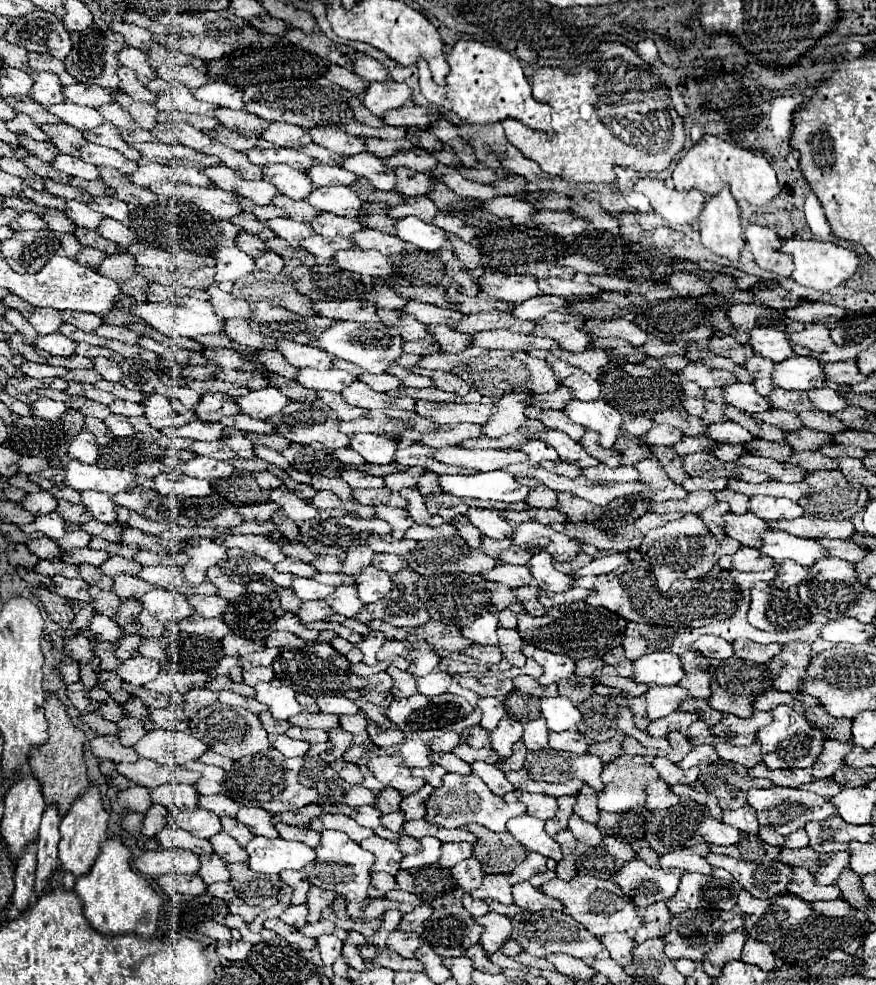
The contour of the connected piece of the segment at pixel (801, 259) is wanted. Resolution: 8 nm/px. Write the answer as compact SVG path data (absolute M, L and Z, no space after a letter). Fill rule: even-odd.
M788 238L788 240L782 240L782 246L780 246L782 252L790 254L792 260L794 260L794 272L792 272L792 278L802 284L802 286L810 286L814 290L832 290L836 286L840 286L842 282L846 282L848 278L852 278L852 274L856 272L858 268L858 254L852 252L852 250L846 250L838 244L832 244L832 242L822 242L822 240L802 240L802 238Z

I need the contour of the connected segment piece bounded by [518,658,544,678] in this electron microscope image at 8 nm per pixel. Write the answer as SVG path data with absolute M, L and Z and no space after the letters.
M526 660L526 666L524 668L518 668L518 674L528 674L532 678L540 678L544 672L544 668L540 664L536 664L536 660Z

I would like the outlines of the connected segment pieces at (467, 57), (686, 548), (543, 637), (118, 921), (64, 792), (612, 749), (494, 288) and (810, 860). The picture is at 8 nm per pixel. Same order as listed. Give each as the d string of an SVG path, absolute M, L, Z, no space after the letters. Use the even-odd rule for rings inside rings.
M460 38L448 50L446 60L450 64L450 74L446 76L444 86L438 86L430 78L430 68L422 58L416 64L420 70L420 88L428 102L454 110L462 120L476 124L478 128L488 122L516 118L534 130L550 130L550 106L532 96L532 88L522 72L522 66L510 52L496 46L486 46L478 40Z
M686 514L680 520L668 522L662 528L650 530L640 546L640 554L644 560L650 562L656 584L660 590L668 590L670 584L678 578L700 578L704 576L724 554L734 554L740 548L740 542L734 538L718 540L704 520L696 514Z
M574 602L568 606L550 608L548 614L540 618L520 614L518 632L524 642L530 642L538 648L544 648L550 652L558 652L558 650L566 652L570 658L576 660L578 676L592 676L596 670L604 668L606 662L602 660L602 656L608 650L622 644L622 640L614 636L614 612L606 608L592 608L586 602ZM590 620L594 620L594 624L590 624Z
M108 834L108 838L100 844L100 854L94 860L90 872L78 876L74 892L84 900L84 914L96 930L104 934L134 932L148 938L156 932L164 898L138 872L130 868L130 860L132 852L124 840L116 834Z
M50 694L46 700L46 720L48 720L48 740L30 752L30 770L42 784L46 804L54 800L54 804L62 808L62 814L66 814L66 808L70 808L74 796L80 796L86 790L86 784L90 784L84 762L84 730L72 724L66 706L58 700L56 694Z
M622 732L614 734L608 740L600 740L600 742L594 742L594 740L588 738L588 744L590 744L590 750L588 752L590 754L596 754L598 758L602 758L608 764L610 760L616 760L618 754L622 754L622 740L624 738L626 738L626 734L622 734Z
M492 272L478 278L480 288L496 300L506 300L512 304L522 304L540 294L538 278L534 276L516 276Z
M810 846L808 848L802 848L802 850L782 850L780 856L778 856L782 862L790 864L790 866L802 866L802 868L808 868L810 872L818 870L820 866L820 854L814 852Z

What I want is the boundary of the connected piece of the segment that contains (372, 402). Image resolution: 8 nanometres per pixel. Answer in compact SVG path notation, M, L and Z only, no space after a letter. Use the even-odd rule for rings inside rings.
M364 382L350 384L350 388L346 388L346 392L342 392L342 396L352 406L366 408L366 410L372 410L372 408L388 408L388 406L394 406L398 402L396 396L390 396L390 394L384 394L384 392L376 392L376 390L372 390Z

